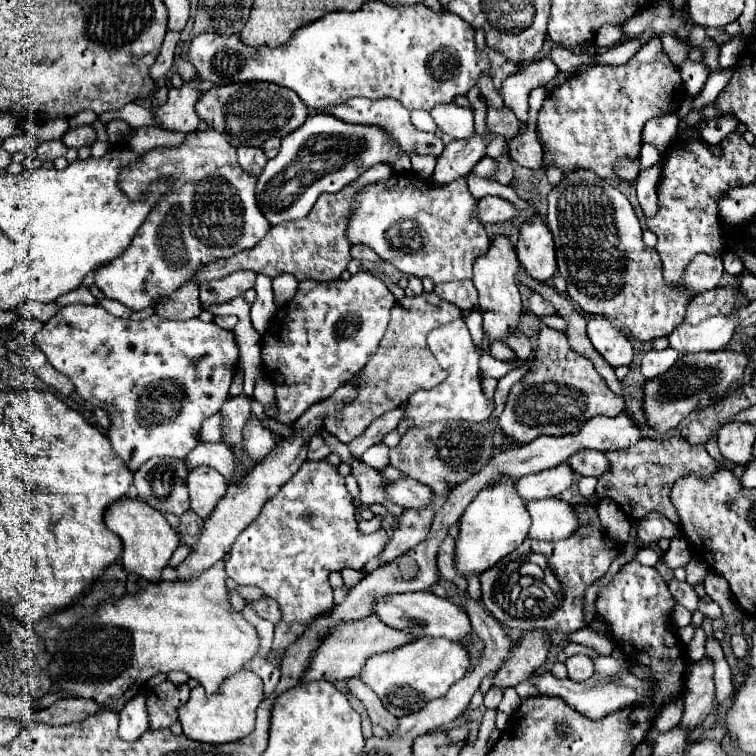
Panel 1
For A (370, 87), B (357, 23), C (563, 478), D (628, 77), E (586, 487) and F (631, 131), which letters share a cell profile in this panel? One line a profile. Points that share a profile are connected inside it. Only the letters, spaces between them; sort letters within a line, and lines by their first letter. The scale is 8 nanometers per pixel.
A B
C
D F
E

